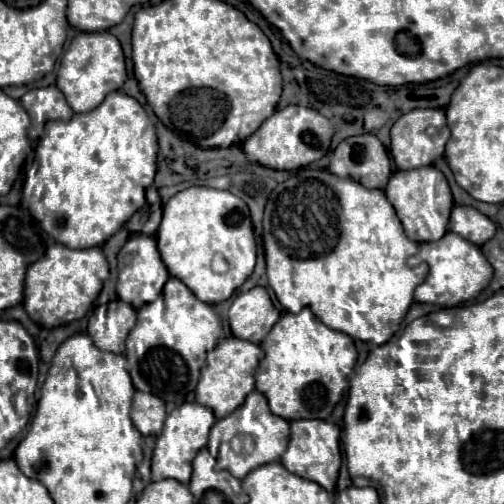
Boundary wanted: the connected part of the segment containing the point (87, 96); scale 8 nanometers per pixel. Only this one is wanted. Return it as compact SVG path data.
M109 31L99 33L79 33L65 55L61 57L59 71L57 71L57 87L67 97L67 103L75 113L87 113L95 109L107 93L117 91L123 87L127 79L125 73L125 57L123 49L115 35Z

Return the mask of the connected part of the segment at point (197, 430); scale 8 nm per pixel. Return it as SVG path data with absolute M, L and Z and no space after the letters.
M183 403L181 407L175 407L167 415L165 427L163 427L161 435L157 437L157 443L153 449L153 457L151 457L153 481L175 479L175 481L187 485L191 479L191 461L193 461L195 453L207 445L209 427L213 427L213 423L215 423L215 415L211 413L211 409L207 409L199 403Z

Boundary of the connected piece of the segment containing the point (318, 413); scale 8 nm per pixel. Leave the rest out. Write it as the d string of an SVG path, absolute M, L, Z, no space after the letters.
M303 309L301 313L295 313L295 315L283 313L281 319L273 325L271 333L261 343L261 349L265 351L265 357L255 374L255 388L267 397L271 413L287 421L329 419L335 405L343 397L343 391L347 387L347 377L351 377L355 361L357 361L357 349L355 349L353 339L341 331L333 331L327 325L323 325L311 313L311 309Z

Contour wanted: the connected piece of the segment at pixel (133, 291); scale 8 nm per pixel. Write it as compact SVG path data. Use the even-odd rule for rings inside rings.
M131 235L129 241L123 245L123 249L117 255L119 259L119 281L117 281L117 295L121 301L127 301L135 309L143 307L145 303L151 303L159 297L165 281L169 279L169 273L159 257L157 241L153 237L145 235Z

